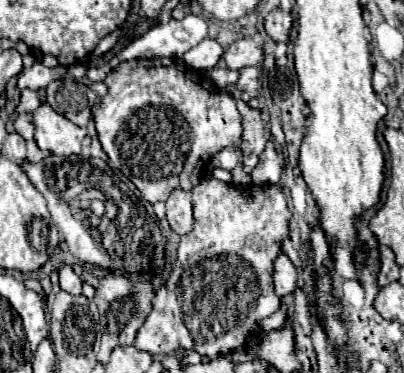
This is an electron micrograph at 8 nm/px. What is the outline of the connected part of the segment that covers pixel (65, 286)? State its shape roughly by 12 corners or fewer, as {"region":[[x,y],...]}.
{"region":[[70,265],[62,267],[60,287],[72,295],[82,293],[82,279]]}

